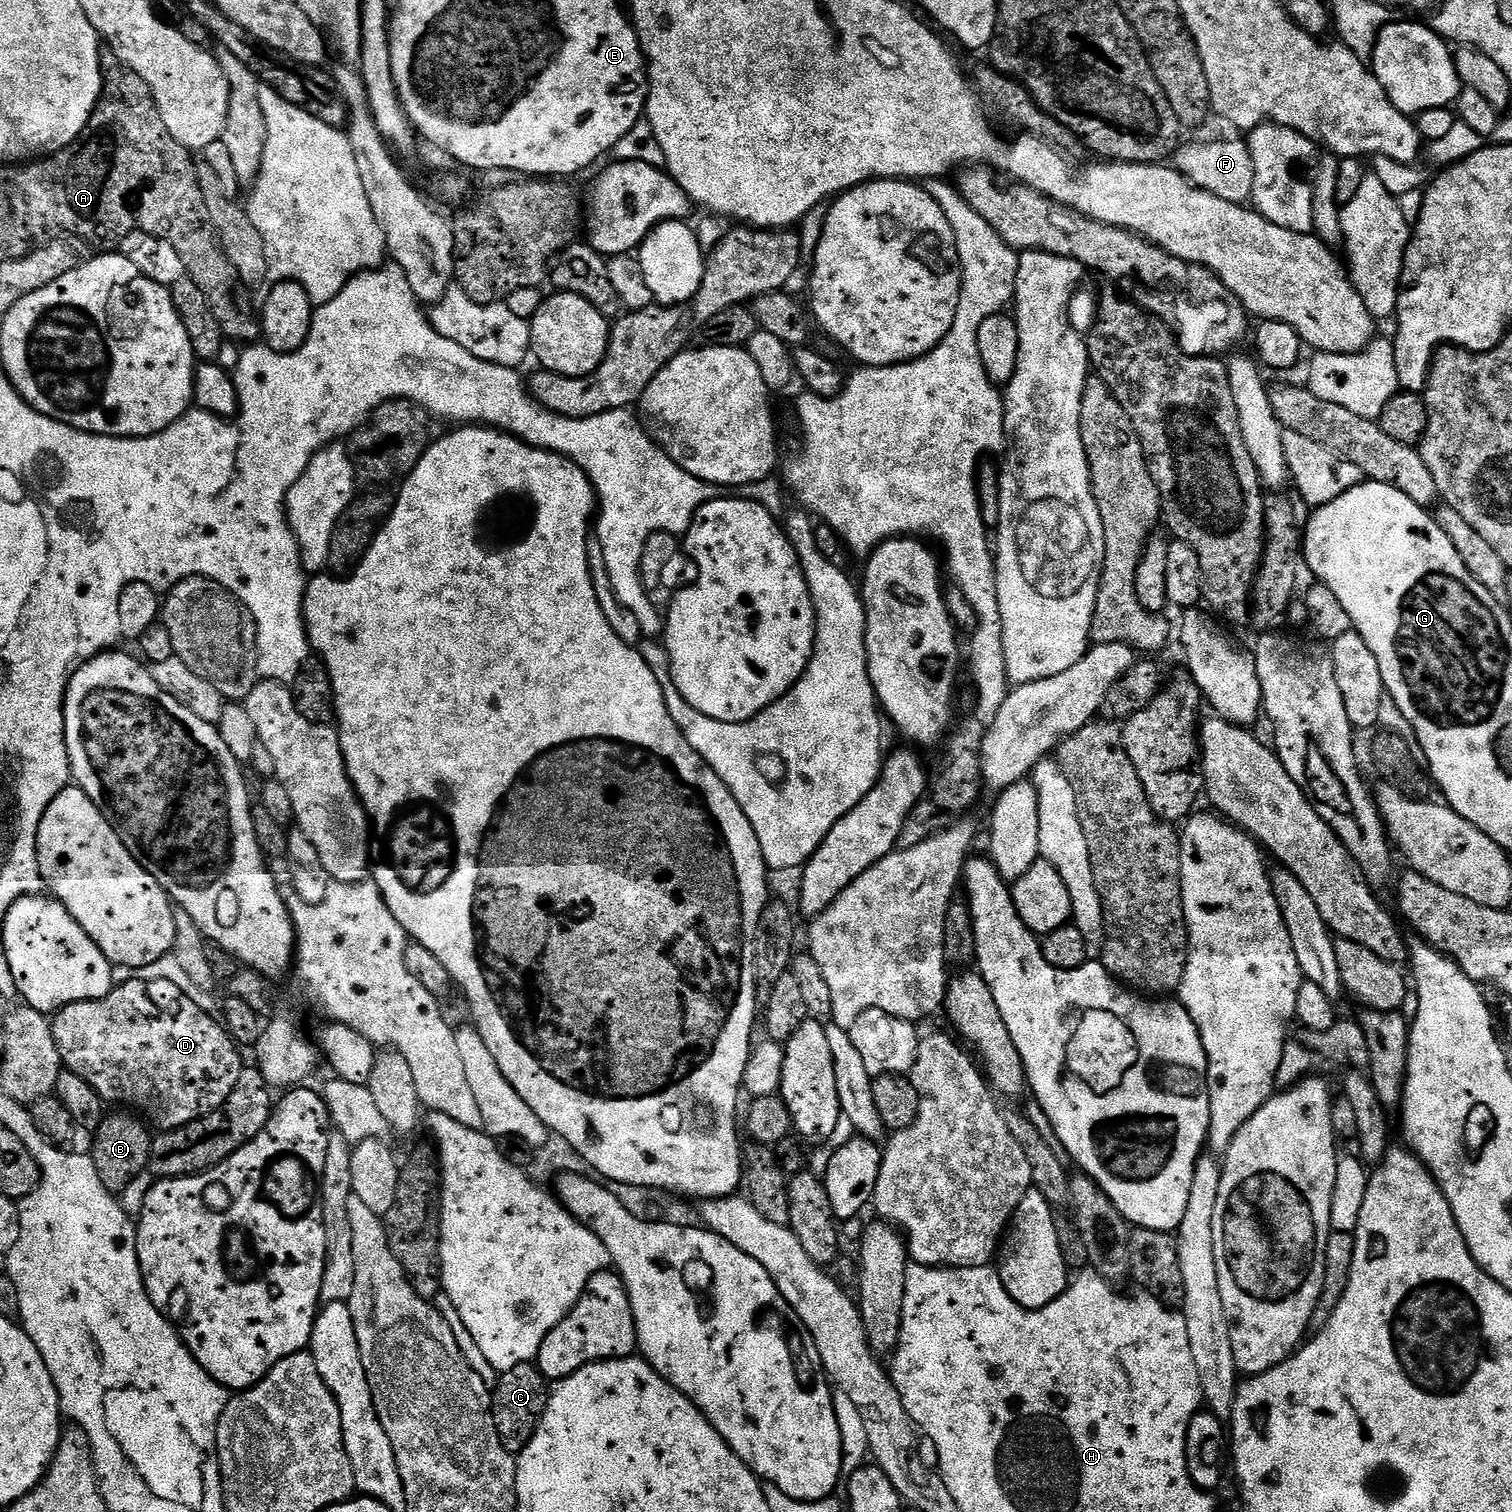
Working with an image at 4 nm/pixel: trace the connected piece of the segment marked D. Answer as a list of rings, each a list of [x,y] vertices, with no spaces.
[[[129,978],[117,983],[113,987],[112,992],[106,994],[106,998],[74,1002],[70,1006],[61,1008],[59,1012],[51,1017],[50,1023],[52,1025],[52,1033],[54,1034],[54,1042],[60,1051],[63,1067],[67,1071],[78,1074],[85,1080],[100,1095],[101,1100],[105,1102],[111,1102],[113,1100],[116,1104],[124,1103],[129,1104],[132,1108],[137,1108],[141,1113],[136,1112],[156,1130],[181,1128],[198,1118],[202,1118],[206,1114],[215,1112],[216,1109],[223,1106],[226,1098],[230,1098],[234,1086],[238,1086],[240,1071],[246,1067],[246,1064],[245,1061],[240,1061],[241,1049],[238,1047],[236,1041],[229,1036],[228,1030],[224,1027],[223,1023],[217,1017],[215,1020],[210,1013],[203,1012],[184,991],[185,989],[181,985],[170,982],[169,980],[134,980]]]

